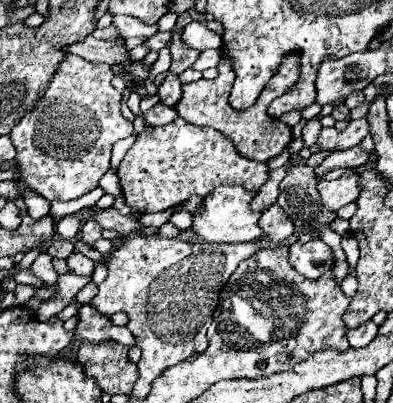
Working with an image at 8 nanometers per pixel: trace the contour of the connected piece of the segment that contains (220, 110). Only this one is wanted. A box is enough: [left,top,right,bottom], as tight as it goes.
[176,55,300,163]

